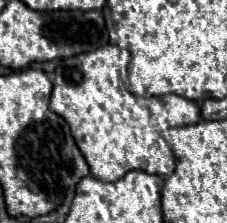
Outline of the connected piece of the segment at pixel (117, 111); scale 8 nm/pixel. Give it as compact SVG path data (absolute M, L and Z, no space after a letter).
M102 46L80 56L64 58L56 66L50 108L62 116L84 154L94 178L116 182L130 170L170 176L174 172L174 154L162 138L162 128L174 128L200 122L200 110L192 100L176 94L140 98L126 90L120 78L122 50L118 46Z

